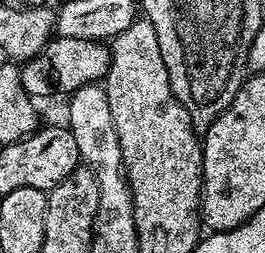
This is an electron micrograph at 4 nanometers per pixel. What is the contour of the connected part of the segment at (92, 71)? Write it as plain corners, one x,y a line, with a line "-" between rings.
63,38
59,42
52,40
36,57
21,63
22,87
24,92
28,92
35,100
50,98
53,94
69,96
81,86
101,83
109,67
110,46
105,41
93,42
71,38

